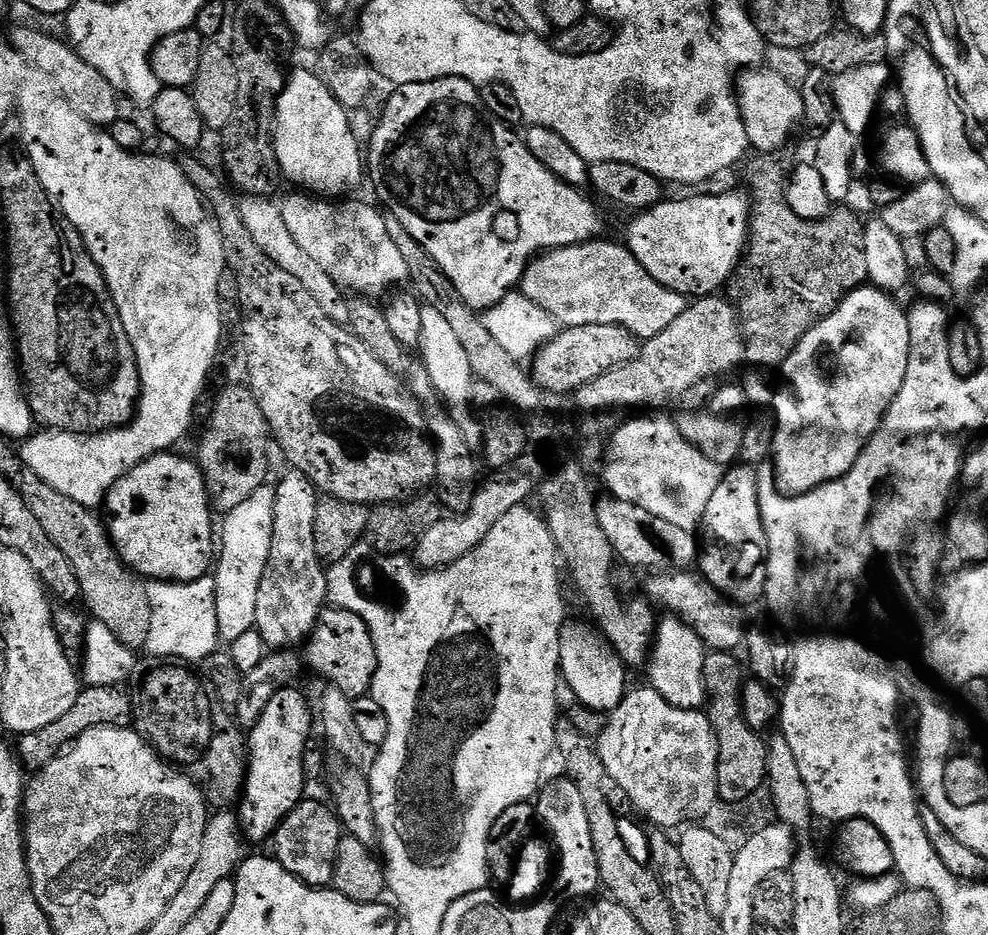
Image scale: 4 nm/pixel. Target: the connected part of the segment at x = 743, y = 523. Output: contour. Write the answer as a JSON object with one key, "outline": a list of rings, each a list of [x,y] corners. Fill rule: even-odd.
{"outline":[[[731,467],[721,475],[698,529],[697,565],[701,577],[738,606],[763,599],[767,540],[757,502],[758,478],[748,468]]]}

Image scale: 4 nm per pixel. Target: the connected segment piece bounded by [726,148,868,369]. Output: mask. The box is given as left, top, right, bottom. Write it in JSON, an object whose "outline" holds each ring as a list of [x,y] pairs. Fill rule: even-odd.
{"outline":[[[779,148],[773,152],[761,152],[753,155],[753,160],[749,159],[747,163],[743,165],[744,168],[744,180],[748,183],[746,187],[746,195],[750,201],[750,207],[748,210],[748,242],[744,245],[744,255],[740,258],[740,264],[734,271],[732,276],[729,277],[726,285],[727,299],[731,300],[732,305],[736,308],[736,312],[740,316],[740,332],[744,336],[744,359],[750,365],[753,364],[756,368],[776,368],[779,369],[783,365],[786,357],[789,356],[796,344],[802,339],[808,331],[816,325],[816,322],[823,316],[828,316],[836,309],[844,299],[855,290],[855,288],[861,287],[867,281],[868,275],[866,274],[866,261],[865,261],[865,247],[863,246],[863,234],[865,228],[865,221],[859,220],[852,212],[840,212],[840,210],[834,210],[830,213],[827,220],[807,220],[806,218],[798,218],[798,214],[794,214],[794,210],[788,204],[788,198],[786,195],[786,189],[788,187],[788,181],[792,175],[792,169],[794,167],[794,159],[788,153],[788,150]]]}

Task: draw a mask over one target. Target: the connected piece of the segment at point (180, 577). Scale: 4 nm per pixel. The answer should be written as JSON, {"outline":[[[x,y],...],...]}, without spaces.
{"outline":[[[171,451],[162,452],[159,456],[152,456],[138,466],[134,466],[134,470],[130,470],[121,480],[117,480],[116,484],[106,493],[102,503],[102,512],[106,517],[106,527],[108,535],[112,537],[112,545],[116,547],[116,553],[120,555],[120,561],[124,563],[125,566],[131,568],[137,576],[148,582],[154,580],[173,580],[176,584],[185,584],[186,582],[194,582],[198,578],[209,575],[209,573],[213,571],[214,524],[212,528],[212,516],[214,517],[214,509],[208,499],[208,492],[205,490],[203,473],[200,471],[199,463],[192,458],[183,460],[180,456],[172,455],[176,454],[173,454]]]}

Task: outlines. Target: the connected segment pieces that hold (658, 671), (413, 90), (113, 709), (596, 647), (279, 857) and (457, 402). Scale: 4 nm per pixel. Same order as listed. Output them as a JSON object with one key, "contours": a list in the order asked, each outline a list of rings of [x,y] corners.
{"contours":[[[[668,614],[665,620],[655,625],[652,647],[648,653],[646,669],[647,683],[675,708],[700,710],[705,707],[704,675],[702,666],[706,655],[706,646],[692,628],[682,620]]],[[[447,76],[441,80],[431,80],[430,82],[418,82],[417,84],[401,84],[395,89],[396,92],[388,100],[388,105],[384,108],[384,113],[380,116],[380,121],[376,124],[376,129],[372,132],[368,144],[366,140],[366,176],[376,187],[376,196],[385,204],[387,215],[398,218],[402,226],[406,226],[406,234],[414,238],[430,254],[430,258],[446,274],[446,278],[454,286],[454,290],[466,302],[468,308],[477,310],[487,310],[493,308],[502,298],[506,298],[509,292],[519,285],[524,272],[529,264],[537,256],[552,252],[555,248],[565,248],[575,244],[585,244],[588,240],[595,240],[601,235],[604,228],[604,220],[600,217],[600,212],[596,209],[597,201],[591,195],[583,196],[579,187],[572,187],[550,172],[530,152],[525,141],[515,136],[513,129],[509,125],[503,124],[501,120],[496,120],[493,116],[486,115],[484,104],[480,100],[477,85],[471,84],[468,80]]],[[[88,686],[80,693],[80,697],[50,726],[42,726],[42,730],[25,732],[19,737],[20,740],[14,744],[14,752],[18,757],[21,769],[35,774],[50,766],[50,762],[61,755],[79,736],[86,734],[86,730],[94,730],[102,726],[128,726],[133,723],[132,697],[123,687],[117,686]]],[[[569,619],[562,626],[560,631],[560,676],[568,683],[568,688],[572,691],[572,700],[591,712],[602,712],[611,714],[612,711],[621,704],[626,695],[624,688],[624,672],[626,665],[620,661],[620,655],[612,649],[612,645],[598,634],[597,629],[591,623],[583,624],[580,620]]],[[[311,798],[301,800],[294,810],[290,810],[290,814],[286,814],[270,837],[270,852],[274,859],[309,888],[327,889],[331,885],[332,870],[342,839],[335,811],[327,803],[324,804]]],[[[424,306],[421,307],[421,314],[419,359],[426,366],[430,382],[434,382],[438,394],[444,400],[445,408],[454,418],[458,430],[462,430],[466,442],[473,450],[479,449],[482,444],[482,425],[474,415],[472,403],[474,377],[470,370],[470,362],[466,358],[466,349],[460,345],[454,329],[446,323],[446,318],[442,318],[442,314],[438,314],[438,310]]]]}

